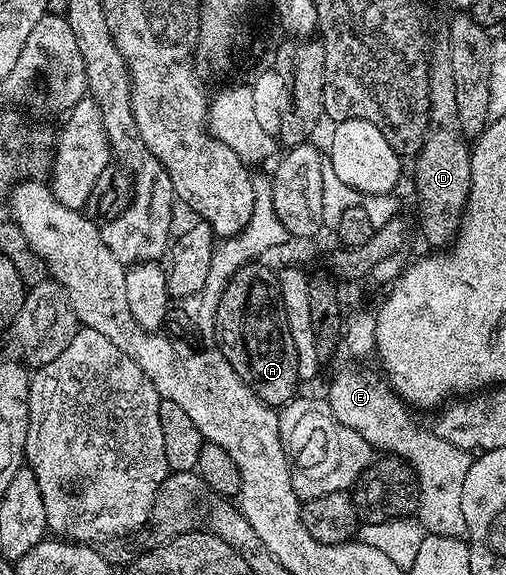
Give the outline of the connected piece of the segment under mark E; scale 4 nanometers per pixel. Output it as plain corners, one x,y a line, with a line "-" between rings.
351,367
343,370
332,381
329,387
329,395
327,394
327,402
333,415
341,424
347,425
360,433
364,440
374,447
374,450
381,451
384,448
382,451
402,458
412,467
416,473
417,487
420,489
415,515
426,534
462,538
468,532
463,516
462,497
464,480
474,461
472,452
459,449
457,445
453,445
446,439
439,438
428,428
421,429
411,419
410,410
404,400
398,398
388,382
379,373
378,375
367,369

